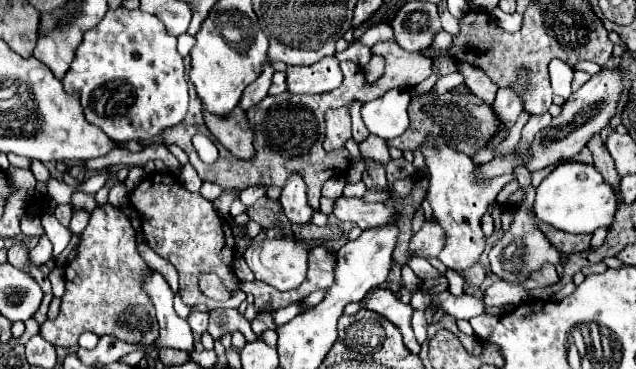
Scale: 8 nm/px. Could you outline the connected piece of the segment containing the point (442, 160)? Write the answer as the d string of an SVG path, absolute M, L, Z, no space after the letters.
M430 138L430 142L424 144L422 152L426 156L428 172L430 172L428 200L434 208L436 222L442 226L446 234L446 246L442 248L438 258L444 262L446 268L452 270L472 268L480 264L480 256L486 248L486 236L480 228L482 216L488 210L488 204L496 200L502 186L514 180L514 174L498 176L494 180L478 180L478 176L474 176L474 168L476 168L474 162L466 154L444 146L440 138Z

